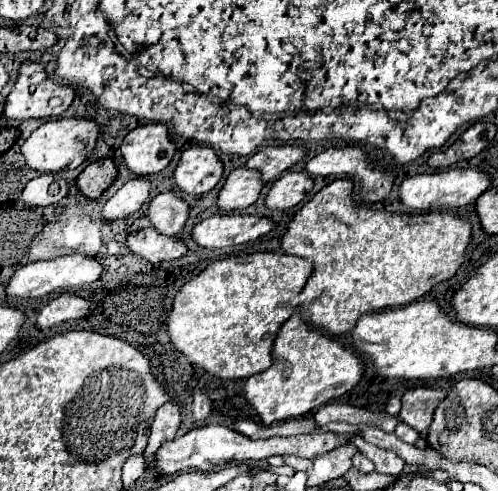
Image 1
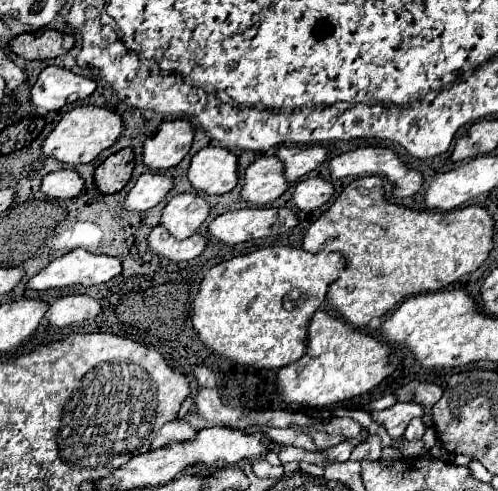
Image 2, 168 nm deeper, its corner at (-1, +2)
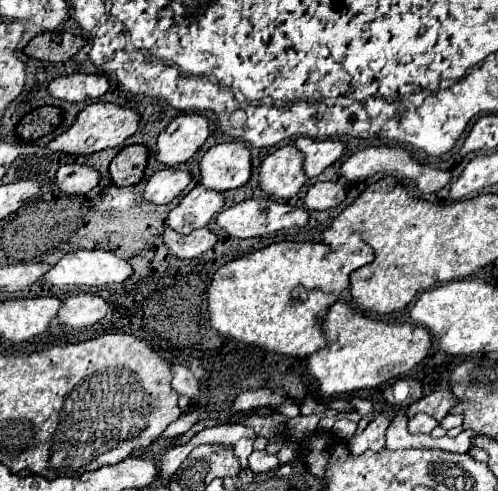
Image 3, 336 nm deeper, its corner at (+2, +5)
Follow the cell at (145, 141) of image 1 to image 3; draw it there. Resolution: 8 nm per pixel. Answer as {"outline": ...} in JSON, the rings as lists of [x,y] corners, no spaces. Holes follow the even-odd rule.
{"outline":[[[178,116],[158,136],[158,160],[166,166],[176,166],[190,160],[204,146],[208,134],[210,128],[206,116]]]}

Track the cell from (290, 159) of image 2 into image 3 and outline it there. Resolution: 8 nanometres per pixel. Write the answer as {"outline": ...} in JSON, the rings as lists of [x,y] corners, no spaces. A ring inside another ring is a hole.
{"outline":[[[298,138],[296,148],[304,154],[304,170],[310,178],[320,176],[328,166],[340,160],[346,152],[346,144],[340,140],[312,140]]]}

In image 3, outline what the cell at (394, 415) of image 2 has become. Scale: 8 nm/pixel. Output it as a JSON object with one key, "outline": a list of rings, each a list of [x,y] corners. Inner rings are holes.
{"outline":[[[438,390],[438,392],[432,392],[430,396],[424,396],[418,402],[414,402],[408,408],[408,418],[412,418],[418,412],[426,412],[426,414],[430,414],[432,418],[436,418],[440,422],[440,420],[444,420],[450,414],[450,410],[458,402],[460,400],[450,390]]]}

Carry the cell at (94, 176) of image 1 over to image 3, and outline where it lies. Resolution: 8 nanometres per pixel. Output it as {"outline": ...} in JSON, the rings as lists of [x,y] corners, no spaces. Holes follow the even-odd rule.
{"outline":[[[126,146],[110,164],[110,176],[116,186],[134,186],[144,178],[148,164],[146,146]]]}

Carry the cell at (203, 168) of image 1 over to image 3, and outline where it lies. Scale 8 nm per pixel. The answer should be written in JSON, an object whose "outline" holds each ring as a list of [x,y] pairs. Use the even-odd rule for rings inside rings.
{"outline":[[[230,142],[210,148],[202,162],[202,184],[224,192],[230,188],[244,186],[252,176],[252,158],[244,144]]]}

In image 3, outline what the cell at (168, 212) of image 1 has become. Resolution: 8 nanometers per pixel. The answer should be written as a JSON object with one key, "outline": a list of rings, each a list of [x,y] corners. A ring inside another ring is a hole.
{"outline":[[[198,184],[182,202],[168,214],[168,226],[180,234],[204,228],[212,216],[224,208],[224,194]]]}

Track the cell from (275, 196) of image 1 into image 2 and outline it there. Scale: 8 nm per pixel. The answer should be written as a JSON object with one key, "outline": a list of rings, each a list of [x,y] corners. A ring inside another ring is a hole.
{"outline":[[[309,177],[295,185],[295,191],[291,195],[291,203],[297,209],[313,211],[329,201],[333,195],[333,185],[321,177]]]}

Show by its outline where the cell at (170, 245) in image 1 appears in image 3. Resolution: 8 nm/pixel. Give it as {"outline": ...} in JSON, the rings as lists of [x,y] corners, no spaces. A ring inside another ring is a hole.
{"outline":[[[170,228],[164,232],[164,244],[170,248],[170,254],[178,258],[196,258],[210,250],[218,242],[218,236],[210,228],[198,228],[190,234],[178,234]]]}

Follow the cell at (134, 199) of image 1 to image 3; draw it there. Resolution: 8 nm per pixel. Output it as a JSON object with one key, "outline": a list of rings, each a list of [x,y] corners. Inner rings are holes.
{"outline":[[[162,168],[148,180],[144,198],[154,204],[168,204],[184,192],[184,188],[190,184],[190,180],[192,180],[192,174],[188,170]]]}

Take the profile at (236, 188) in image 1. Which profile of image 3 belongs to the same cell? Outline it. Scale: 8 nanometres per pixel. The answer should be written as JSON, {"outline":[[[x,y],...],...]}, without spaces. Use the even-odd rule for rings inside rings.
{"outline":[[[286,144],[270,154],[260,166],[260,186],[276,198],[292,198],[306,184],[304,156],[294,144]]]}

